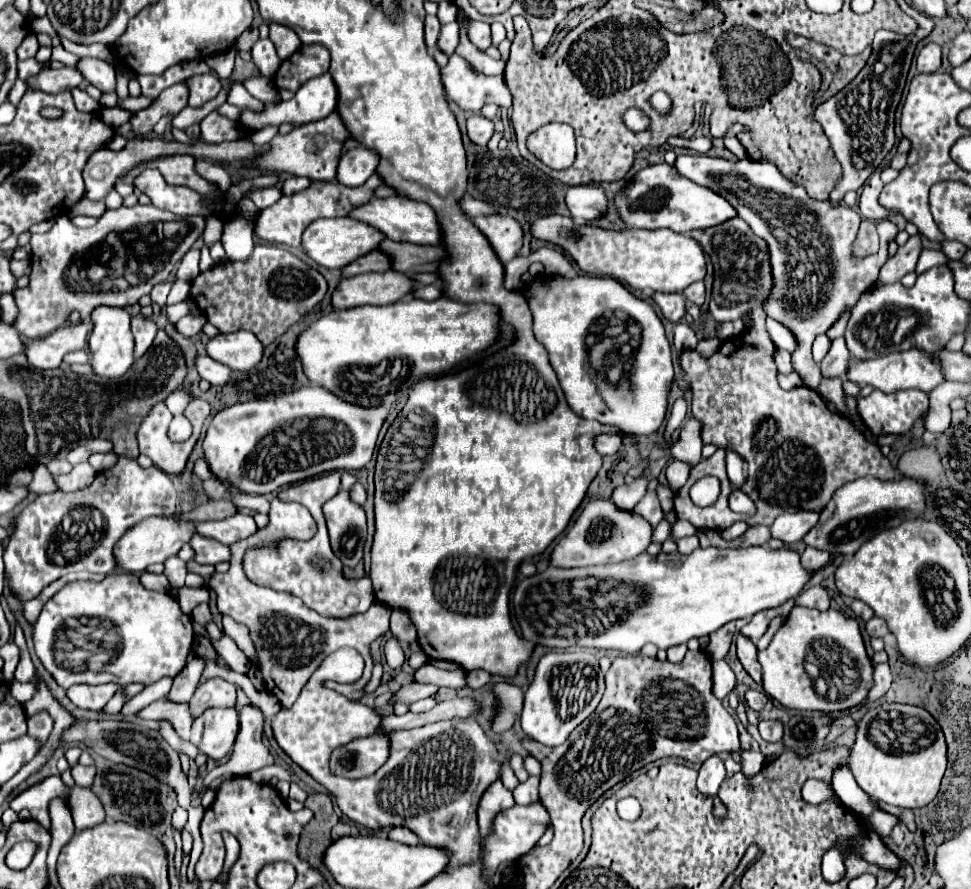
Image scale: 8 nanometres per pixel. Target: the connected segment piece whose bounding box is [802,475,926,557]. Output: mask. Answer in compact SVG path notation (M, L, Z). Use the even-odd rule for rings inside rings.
M866 475L852 483L840 487L830 503L822 509L820 523L802 539L806 545L816 549L826 549L828 553L854 555L862 543L874 535L898 527L908 519L918 519L926 511L926 485L918 479L900 477L894 481L882 481L878 477Z

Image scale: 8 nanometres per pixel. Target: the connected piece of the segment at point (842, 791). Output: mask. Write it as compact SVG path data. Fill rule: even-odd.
M848 765L838 767L832 775L832 787L836 791L836 795L840 797L840 801L856 815L860 817L870 817L870 813L876 809L876 803L872 797L864 795L864 791L858 787L858 783L854 781Z

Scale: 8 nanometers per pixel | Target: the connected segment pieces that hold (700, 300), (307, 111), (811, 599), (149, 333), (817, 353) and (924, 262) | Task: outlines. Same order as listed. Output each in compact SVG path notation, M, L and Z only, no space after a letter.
M700 281L700 283L692 283L692 287L686 287L686 289L684 289L684 295L686 295L686 299L688 299L688 301L696 303L698 307L702 307L702 305L704 305L704 301L706 301L704 283L702 283L702 281Z
M324 73L324 75L314 77L308 83L304 83L300 87L300 91L296 91L296 95L290 101L268 103L262 113L252 113L252 111L244 109L242 111L242 121L244 121L244 127L250 129L250 131L258 131L258 129L262 129L266 125L282 125L282 123L300 125L300 123L312 123L316 119L324 119L324 115L330 115L336 109L336 105L338 105L336 83L334 83L334 79L332 79L330 73Z
M816 585L816 587L810 587L810 589L801 593L795 599L795 603L799 603L800 606L818 609L818 611L826 611L828 605L830 605L830 599L828 599L826 589L822 585Z
M142 313L132 317L132 333L136 339L136 347L134 347L136 359L138 359L138 355L144 355L150 349L154 337L156 337L156 331L158 331L158 325L152 319L144 317Z
M818 335L818 337L816 337L816 341L814 341L814 345L812 345L814 361L816 361L816 363L820 363L820 361L824 359L824 355L828 353L828 349L830 349L830 339L828 339L826 335Z
M924 249L920 259L918 259L918 265L916 265L916 273L924 273L926 269L930 267L936 267L936 265L946 265L948 263L948 257L940 251L940 249Z

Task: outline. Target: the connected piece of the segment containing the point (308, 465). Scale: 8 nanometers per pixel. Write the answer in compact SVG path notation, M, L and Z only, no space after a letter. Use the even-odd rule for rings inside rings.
M310 385L274 399L238 403L216 413L206 431L204 453L214 475L228 479L238 491L266 495L276 493L284 485L292 485L296 481L304 481L328 471L362 469L372 457L380 427L382 413L378 407L360 407L354 403L346 403L332 391L326 391L320 385Z

